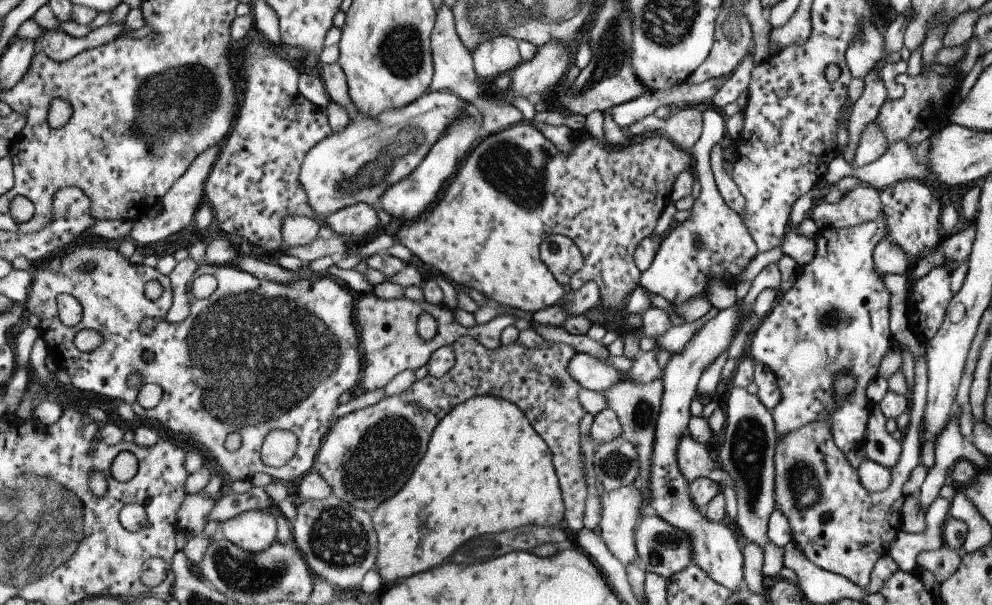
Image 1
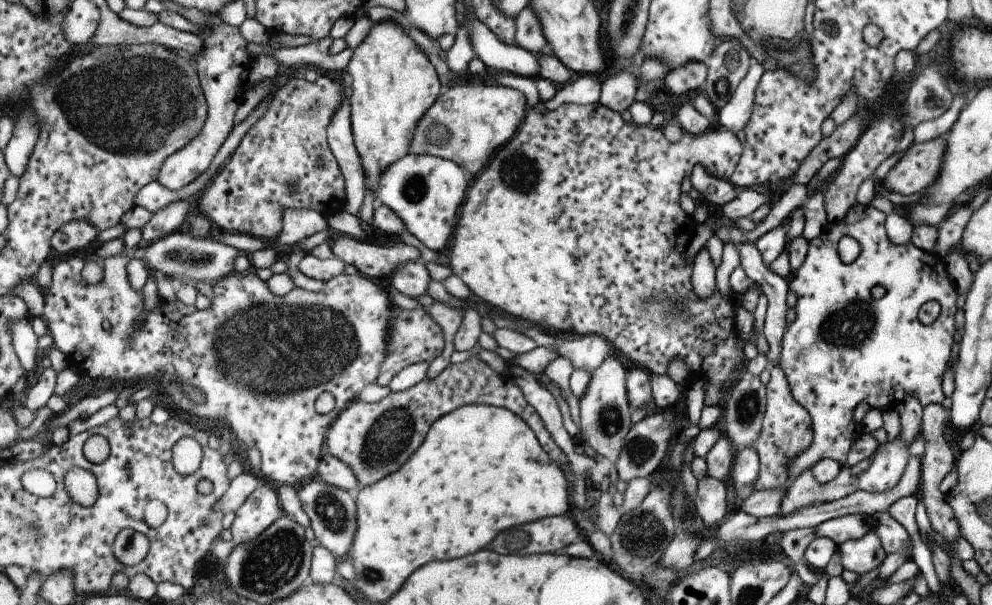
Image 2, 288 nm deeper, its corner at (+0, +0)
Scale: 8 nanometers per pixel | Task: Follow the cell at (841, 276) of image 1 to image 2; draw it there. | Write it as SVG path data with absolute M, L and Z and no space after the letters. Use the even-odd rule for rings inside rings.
M867 204L865 216L857 224L851 224L851 226L847 226L845 222L829 224L825 230L821 230L817 238L809 242L803 264L791 274L787 282L789 292L797 296L797 304L793 308L797 318L791 326L787 324L785 328L777 366L783 370L787 378L793 400L801 404L801 408L805 408L811 416L813 442L803 454L799 454L787 464L789 480L779 490L751 492L743 500L739 512L745 512L747 516L753 516L753 518L777 516L779 504L785 496L787 486L793 480L797 480L797 476L805 472L805 468L815 466L819 460L831 458L831 460L837 460L841 466L845 464L849 448L863 434L863 428L851 420L853 410L859 402L867 402L871 410L883 412L889 408L897 408L907 396L915 396L923 408L929 404L941 404L945 400L941 392L941 378L947 370L951 344L955 342L955 328L953 328L953 316L957 312L955 286L947 274L947 266L941 256L937 256L935 252L917 250L911 242L905 246L893 244L887 238L883 222L885 222L885 214ZM841 236L851 236L861 246L859 258L853 260L851 264L843 264L837 256L837 242ZM873 286L885 288L885 294L879 300L871 298ZM927 300L937 300L941 306L941 312L933 324L923 326L917 320L917 310Z

